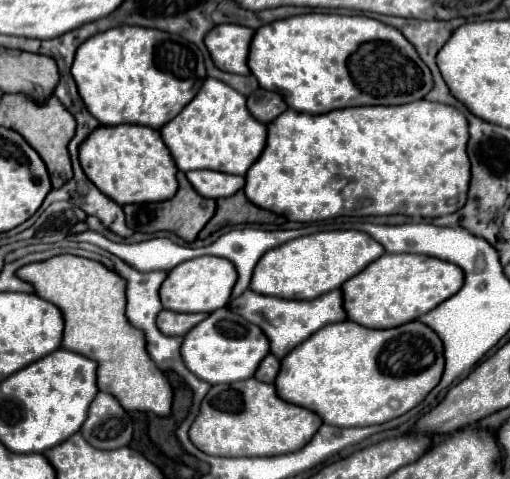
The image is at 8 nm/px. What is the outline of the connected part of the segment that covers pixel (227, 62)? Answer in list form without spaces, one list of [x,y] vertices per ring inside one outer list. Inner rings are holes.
[[[220,24],[208,32],[204,44],[216,68],[230,74],[246,76],[250,74],[246,58],[252,36],[254,36],[252,28],[240,24]]]

